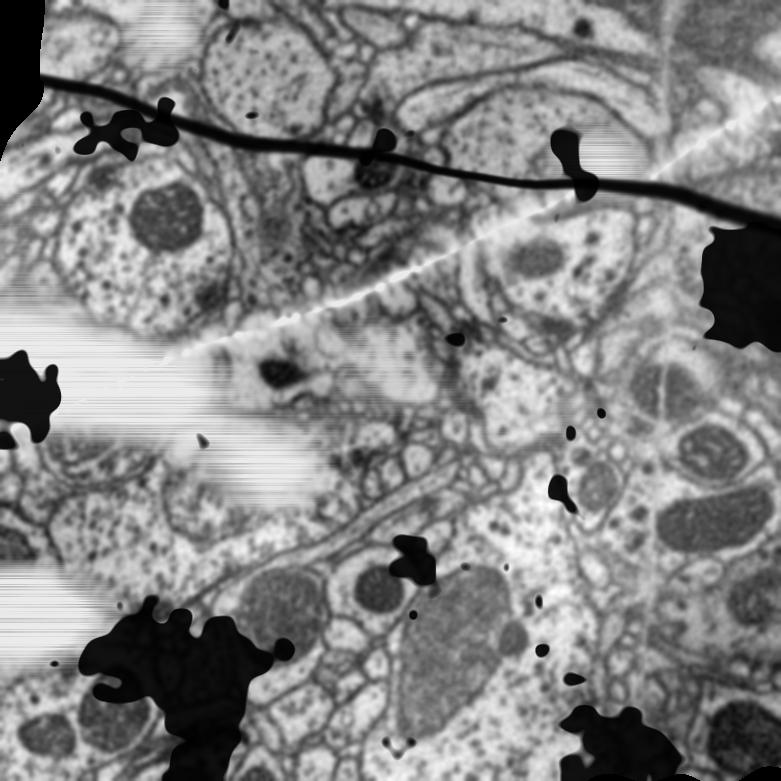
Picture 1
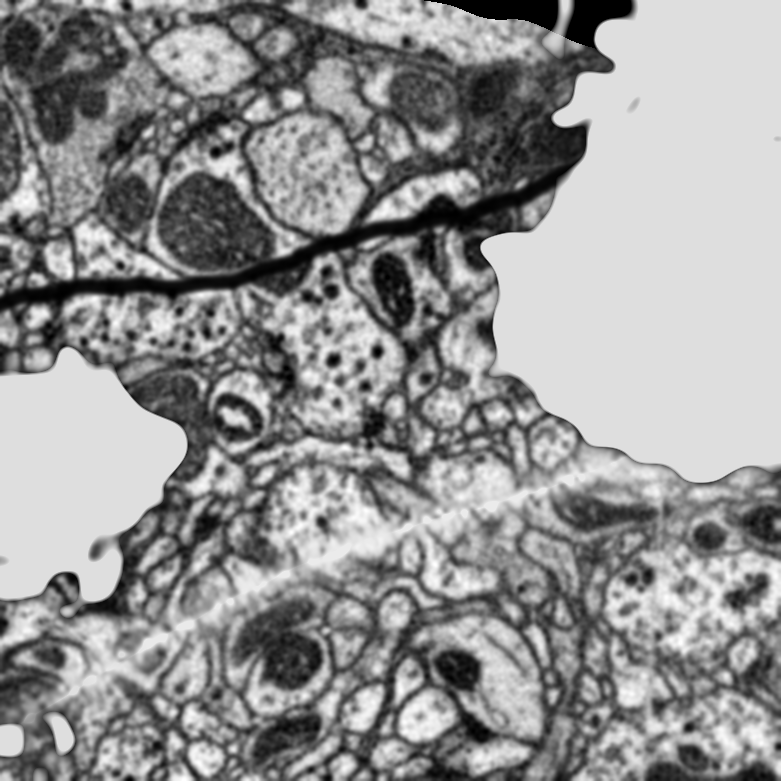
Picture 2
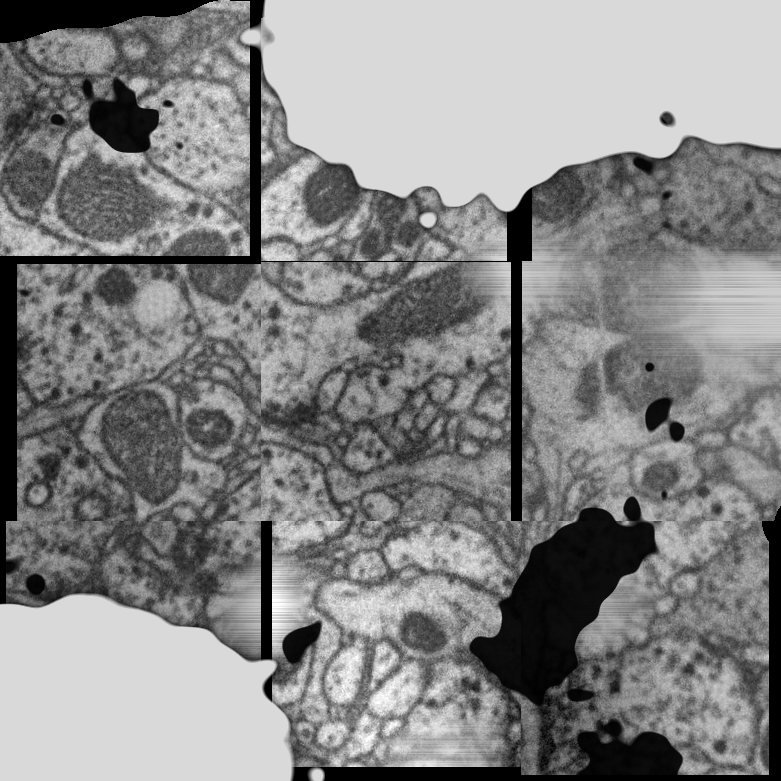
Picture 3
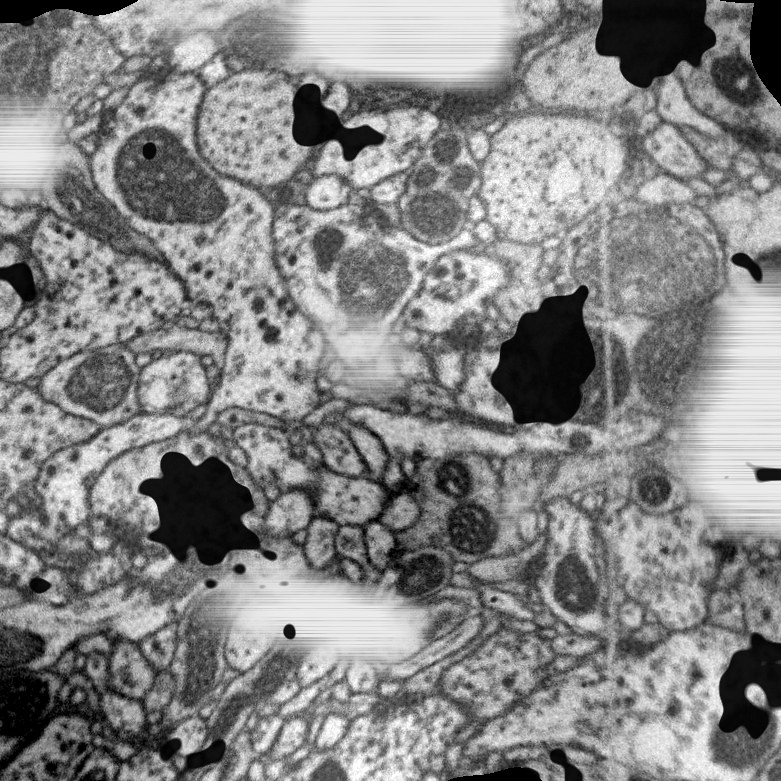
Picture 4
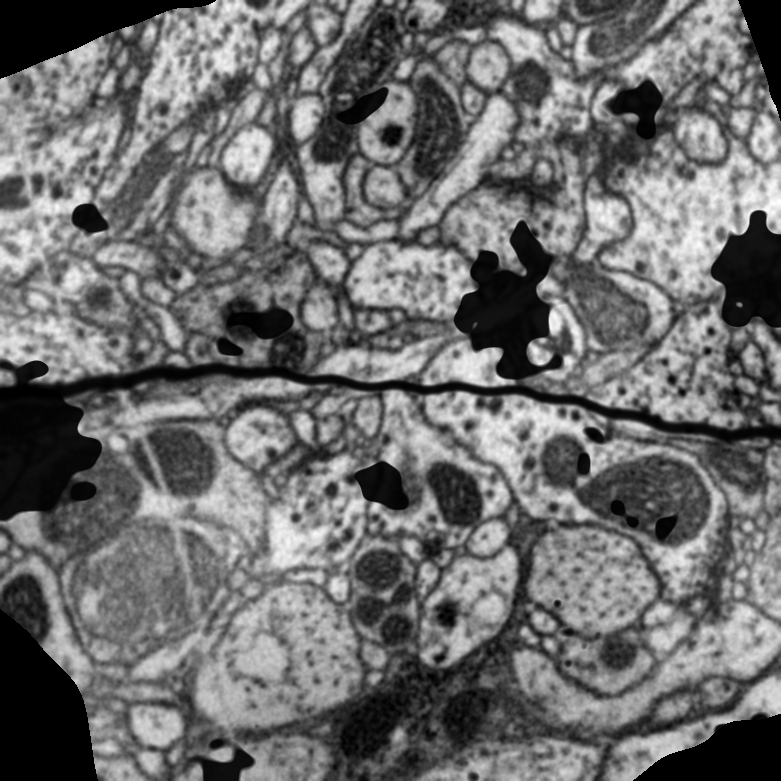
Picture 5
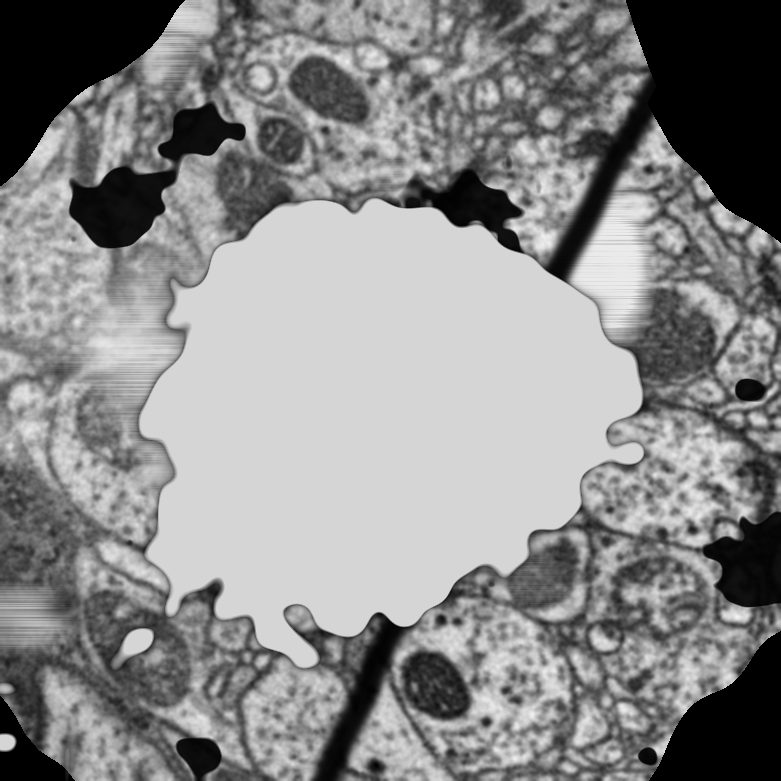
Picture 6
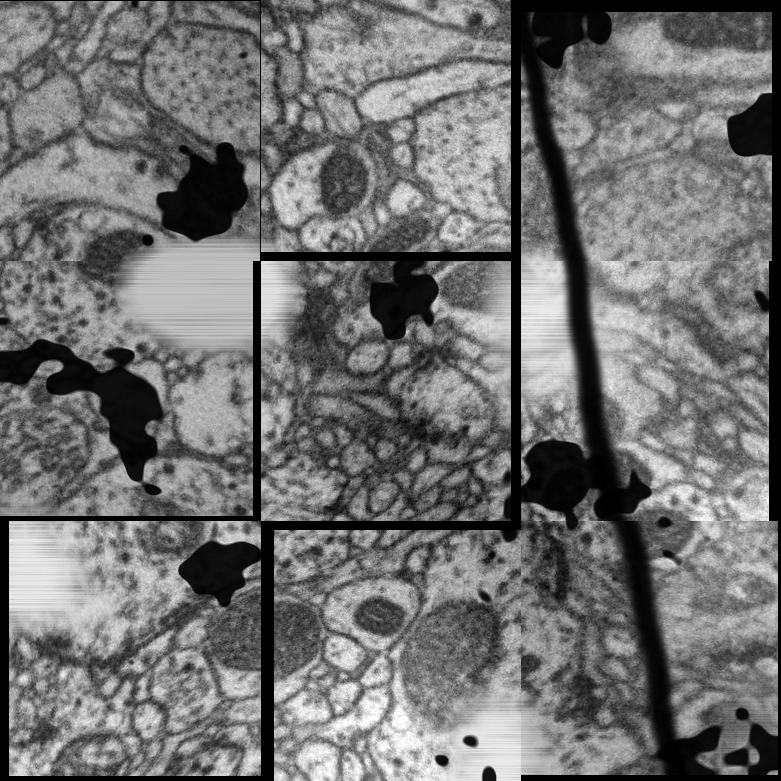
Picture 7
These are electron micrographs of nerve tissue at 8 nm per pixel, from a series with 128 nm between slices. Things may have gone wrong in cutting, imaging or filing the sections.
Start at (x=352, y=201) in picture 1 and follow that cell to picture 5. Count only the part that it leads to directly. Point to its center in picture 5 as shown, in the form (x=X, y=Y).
(x=489, y=537)

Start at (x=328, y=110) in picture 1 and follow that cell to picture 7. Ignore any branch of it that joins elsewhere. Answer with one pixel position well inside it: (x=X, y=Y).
(x=290, y=63)

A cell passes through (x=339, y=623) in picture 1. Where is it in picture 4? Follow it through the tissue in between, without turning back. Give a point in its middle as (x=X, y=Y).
(x=318, y=663)

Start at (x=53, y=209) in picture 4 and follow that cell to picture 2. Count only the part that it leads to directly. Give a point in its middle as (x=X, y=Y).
(x=128, y=202)

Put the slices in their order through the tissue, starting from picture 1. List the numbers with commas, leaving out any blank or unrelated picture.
1, 7, 6, 3, 2, 5, 4

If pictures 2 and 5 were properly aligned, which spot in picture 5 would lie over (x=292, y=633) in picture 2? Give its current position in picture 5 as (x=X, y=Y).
(x=407, y=155)

